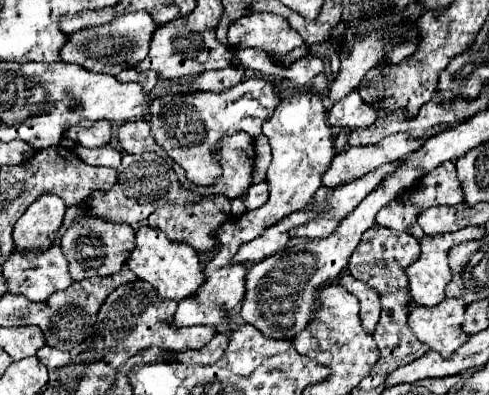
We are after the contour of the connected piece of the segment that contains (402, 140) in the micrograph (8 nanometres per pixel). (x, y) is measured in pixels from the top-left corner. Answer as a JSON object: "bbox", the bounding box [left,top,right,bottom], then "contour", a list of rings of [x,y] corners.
{"bbox":[322,133,430,185],"contour":[[[426,133],[422,139],[412,139],[406,135],[392,135],[392,137],[382,139],[376,145],[350,147],[348,151],[338,153],[332,159],[330,167],[322,175],[322,183],[342,185],[358,177],[364,177],[370,171],[376,171],[386,163],[400,161],[402,157],[406,157],[406,153],[412,153],[414,149],[418,149],[418,145],[426,141],[426,137],[430,137],[430,133]]]}

